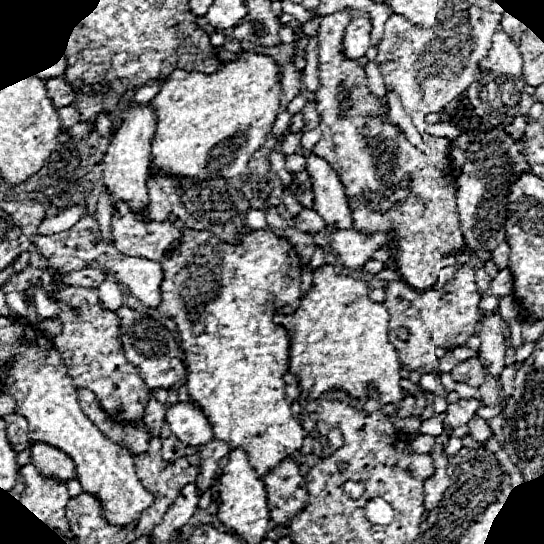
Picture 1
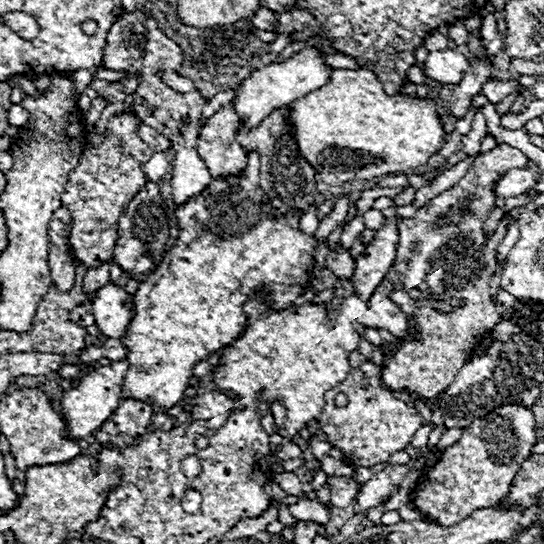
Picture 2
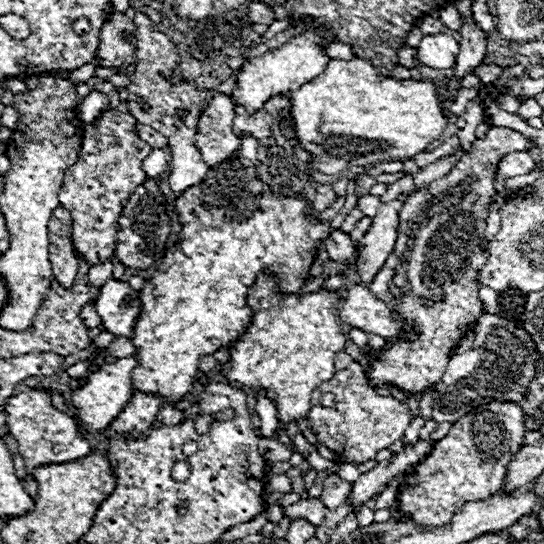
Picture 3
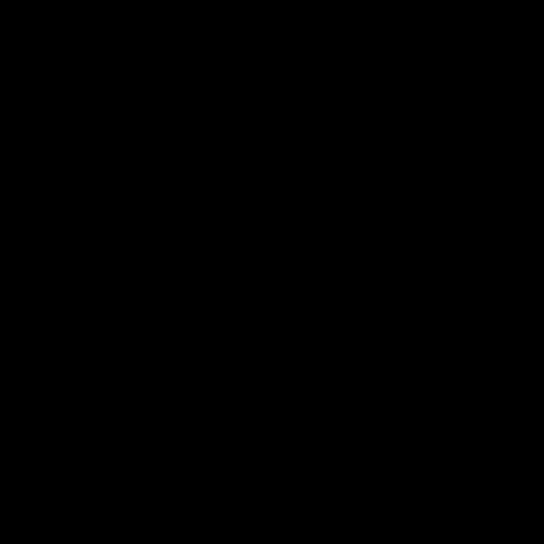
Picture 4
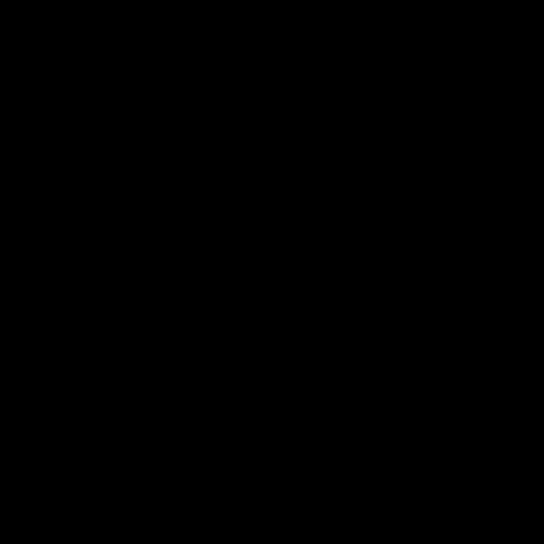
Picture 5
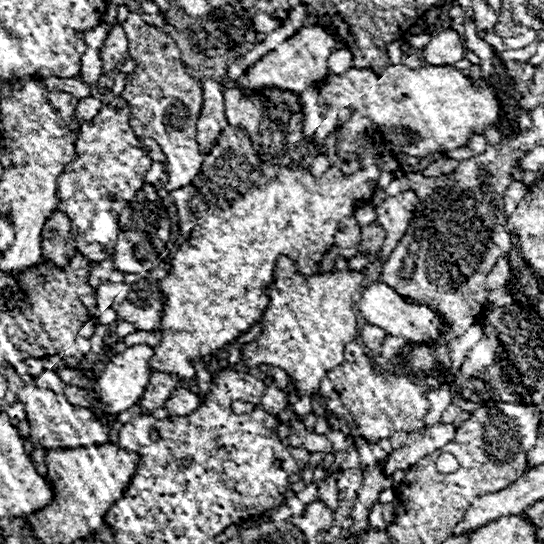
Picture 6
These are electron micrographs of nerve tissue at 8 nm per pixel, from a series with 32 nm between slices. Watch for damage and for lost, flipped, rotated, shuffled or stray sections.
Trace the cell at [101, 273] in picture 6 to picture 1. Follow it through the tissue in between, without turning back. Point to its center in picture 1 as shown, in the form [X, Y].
[155, 414]

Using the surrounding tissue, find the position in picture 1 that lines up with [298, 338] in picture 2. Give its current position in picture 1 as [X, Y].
[333, 300]

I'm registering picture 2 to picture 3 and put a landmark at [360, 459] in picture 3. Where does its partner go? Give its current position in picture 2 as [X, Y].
[372, 460]

